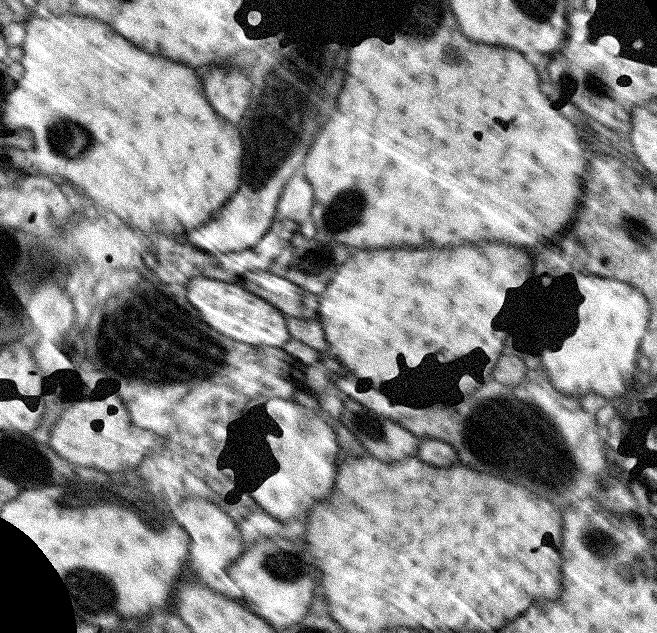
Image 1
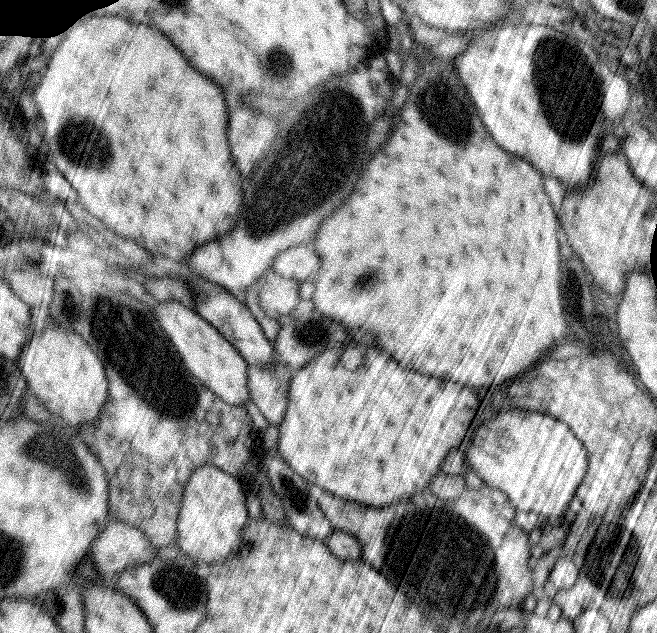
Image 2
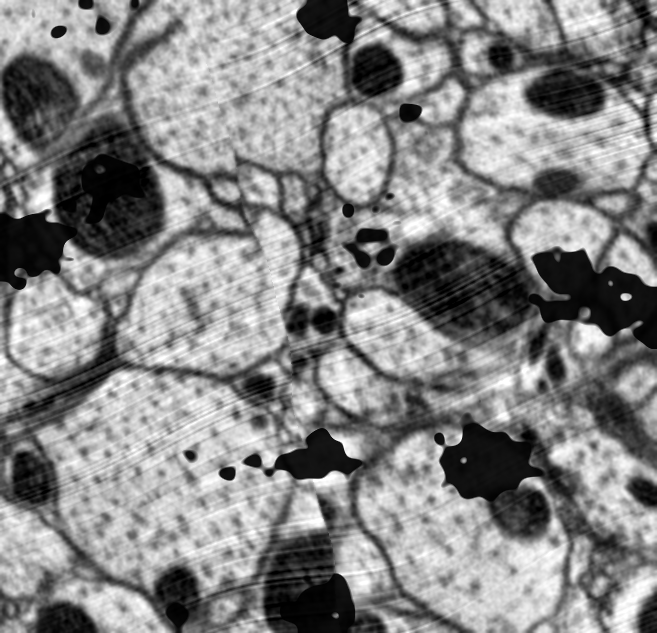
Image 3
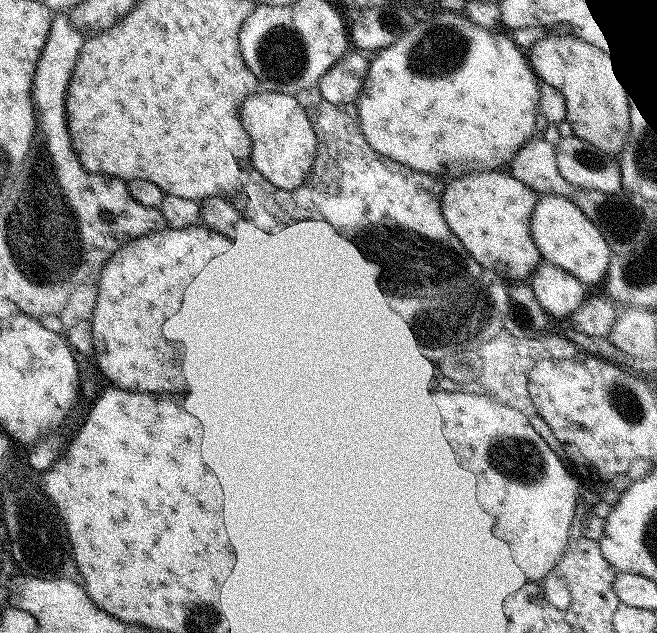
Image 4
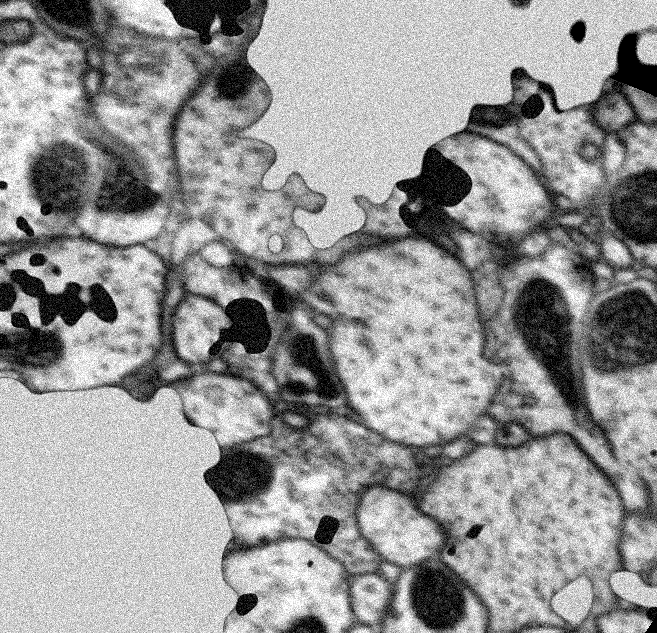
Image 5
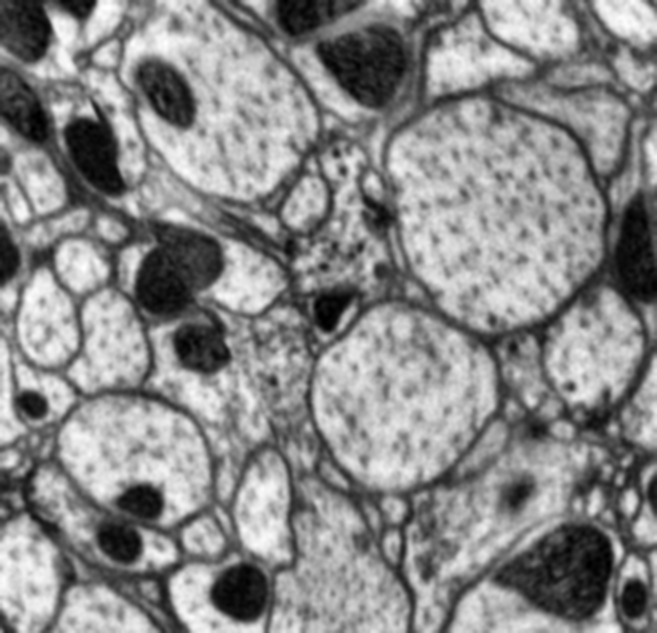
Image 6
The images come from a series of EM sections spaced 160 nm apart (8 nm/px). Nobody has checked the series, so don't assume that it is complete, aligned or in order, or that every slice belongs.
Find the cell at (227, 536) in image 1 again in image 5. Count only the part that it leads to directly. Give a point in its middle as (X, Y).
(371, 594)

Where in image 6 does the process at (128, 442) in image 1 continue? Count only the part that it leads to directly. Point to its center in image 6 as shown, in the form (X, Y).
(115, 357)

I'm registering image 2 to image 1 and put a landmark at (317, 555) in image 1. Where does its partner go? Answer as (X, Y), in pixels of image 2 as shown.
(209, 587)

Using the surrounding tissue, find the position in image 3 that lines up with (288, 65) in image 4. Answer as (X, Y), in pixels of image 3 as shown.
(386, 71)

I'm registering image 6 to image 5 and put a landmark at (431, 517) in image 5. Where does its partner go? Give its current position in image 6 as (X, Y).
(302, 528)

